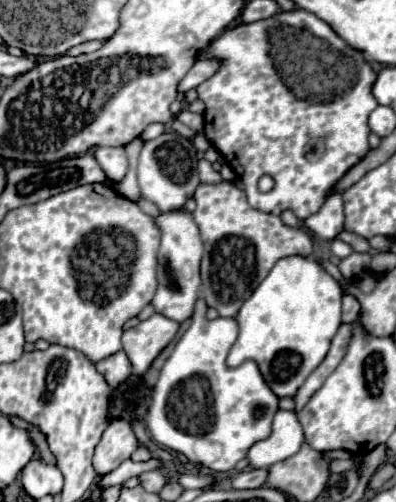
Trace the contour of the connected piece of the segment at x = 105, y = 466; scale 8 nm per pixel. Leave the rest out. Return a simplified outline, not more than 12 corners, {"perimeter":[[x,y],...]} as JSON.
{"perimeter":[[111,419],[93,467],[105,475],[119,467],[139,441],[127,419]]}

